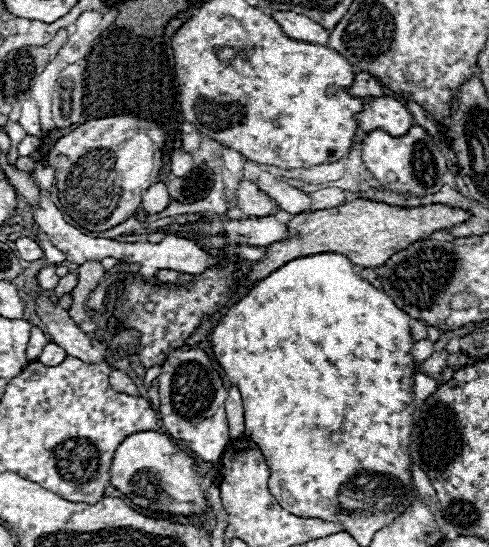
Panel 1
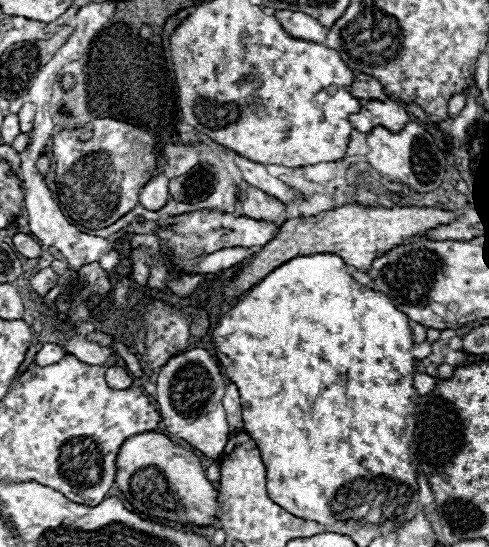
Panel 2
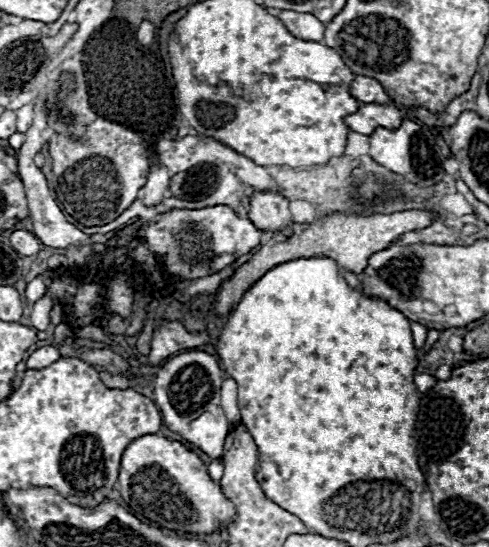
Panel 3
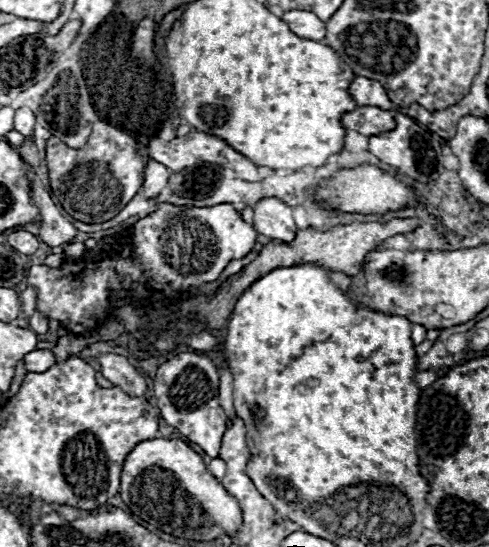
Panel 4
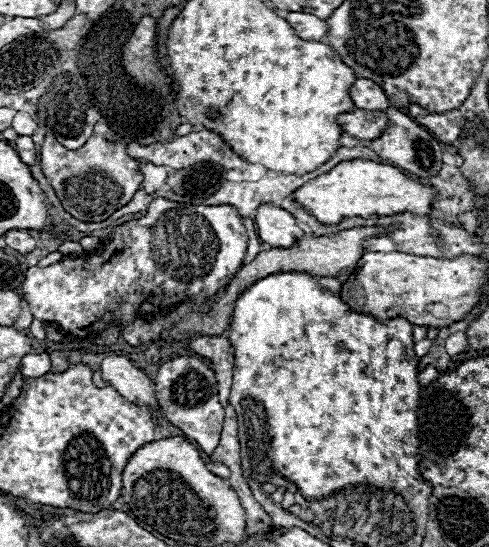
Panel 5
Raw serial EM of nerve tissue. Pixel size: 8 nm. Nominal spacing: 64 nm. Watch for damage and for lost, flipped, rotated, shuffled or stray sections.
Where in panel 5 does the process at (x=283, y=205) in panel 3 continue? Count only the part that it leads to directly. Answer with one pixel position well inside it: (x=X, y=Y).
(x=278, y=228)

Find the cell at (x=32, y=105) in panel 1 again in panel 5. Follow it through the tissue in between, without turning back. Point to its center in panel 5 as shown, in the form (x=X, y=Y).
(x=24, y=124)

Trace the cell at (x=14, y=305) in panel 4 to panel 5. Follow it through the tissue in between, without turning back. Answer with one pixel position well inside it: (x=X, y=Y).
(x=5, y=307)

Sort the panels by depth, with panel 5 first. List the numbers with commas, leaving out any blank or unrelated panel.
5, 4, 3, 2, 1

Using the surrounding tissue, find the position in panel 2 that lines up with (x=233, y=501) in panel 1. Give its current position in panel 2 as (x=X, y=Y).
(x=233, y=501)

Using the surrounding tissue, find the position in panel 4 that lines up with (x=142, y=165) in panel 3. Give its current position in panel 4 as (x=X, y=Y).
(x=142, y=165)

